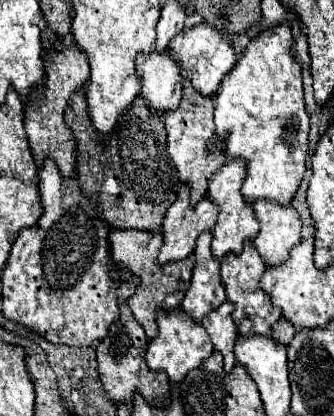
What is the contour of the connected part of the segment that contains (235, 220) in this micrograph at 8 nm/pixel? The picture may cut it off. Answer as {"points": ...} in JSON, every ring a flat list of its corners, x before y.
{"points":[[232,158,228,160,212,178,210,178,210,186,208,186,208,196,220,206,220,214,218,214,218,222,214,226,214,238,212,238,212,254,222,260,228,252,238,254,242,248,242,242,246,238,254,238,260,224,256,220,256,214,252,210,252,204,246,202,246,198,242,196,240,188,242,182,246,178,246,162]]}

